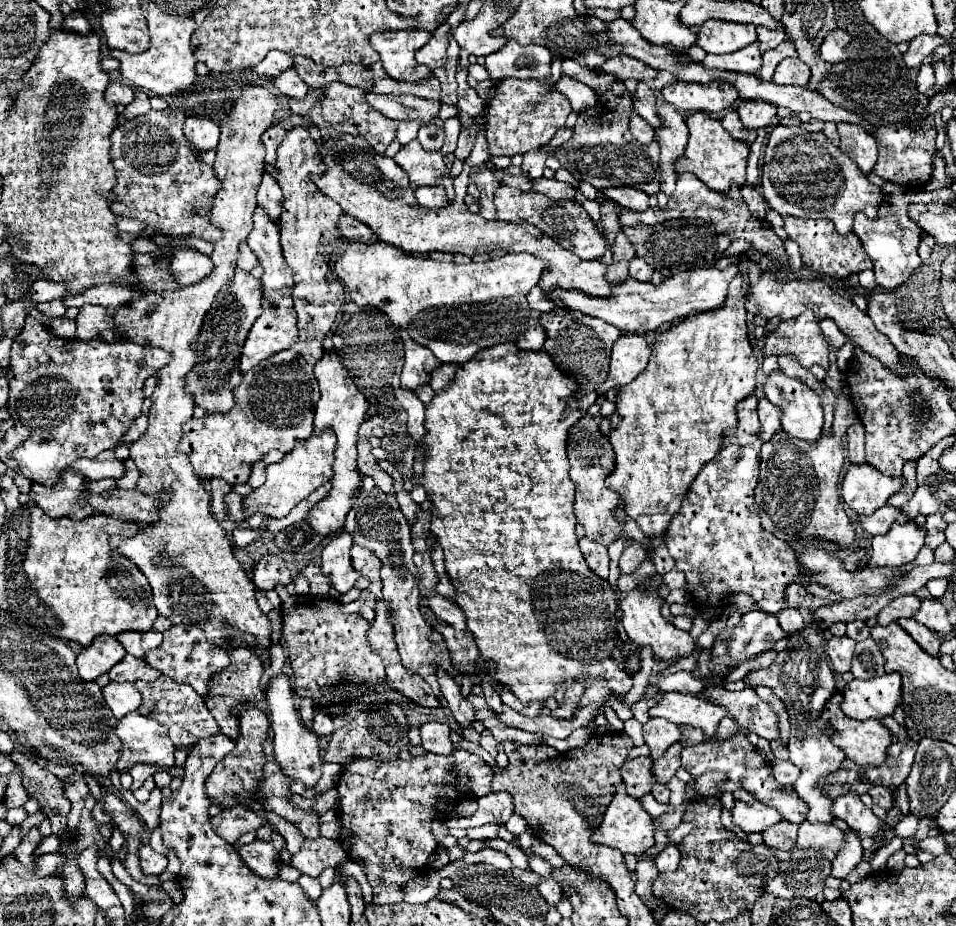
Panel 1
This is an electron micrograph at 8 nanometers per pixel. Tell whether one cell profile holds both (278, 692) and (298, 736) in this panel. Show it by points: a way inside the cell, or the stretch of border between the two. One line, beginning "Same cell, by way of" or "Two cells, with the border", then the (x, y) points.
Same cell, by way of (284, 714)

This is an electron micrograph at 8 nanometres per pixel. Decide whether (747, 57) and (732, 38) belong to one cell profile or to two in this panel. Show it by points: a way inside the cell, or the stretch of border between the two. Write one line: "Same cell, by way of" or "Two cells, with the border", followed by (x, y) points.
Two cells, with the border (708, 54), (725, 55), (729, 53), (735, 53), (736, 51), (739, 51), (744, 47), (747, 47), (749, 44), (755, 43), (756, 40), (758, 40)

